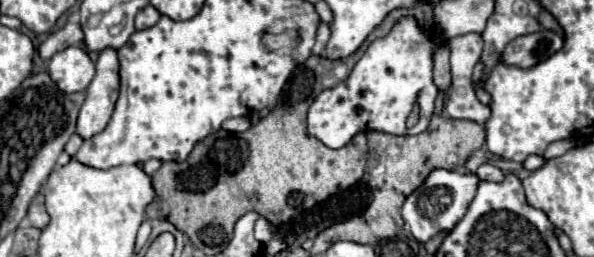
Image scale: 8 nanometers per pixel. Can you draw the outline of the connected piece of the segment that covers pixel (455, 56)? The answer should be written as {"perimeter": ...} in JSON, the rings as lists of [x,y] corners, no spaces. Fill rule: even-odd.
{"perimeter":[[[468,33],[450,39],[450,65],[452,65],[452,87],[448,91],[446,113],[452,119],[470,119],[484,123],[490,117],[490,109],[482,105],[472,87],[472,69],[482,55],[482,35]]]}

